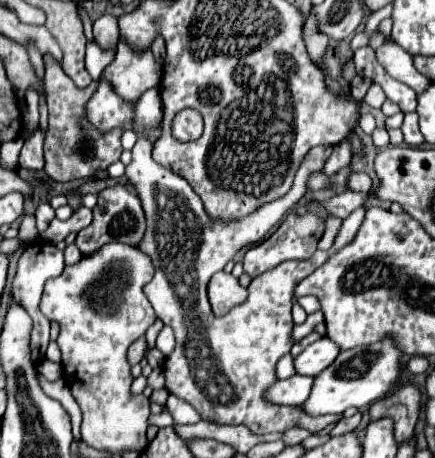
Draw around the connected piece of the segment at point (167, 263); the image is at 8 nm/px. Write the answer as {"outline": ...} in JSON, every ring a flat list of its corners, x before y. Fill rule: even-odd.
{"outline":[[150,141,136,143,136,147,132,149,132,161,130,161,130,165,136,165,136,171,140,171,140,203,142,203,144,215,146,215,146,223,148,223,148,227,146,227,146,231,144,231,144,239,140,241,140,245,138,245,138,247,140,247,140,249,142,249,142,251,152,259,154,269,156,269,154,279,144,287,144,293,146,293,148,301,152,303,152,307,154,307,154,311,156,311,158,319,162,319,162,321,164,321,164,325,170,325,170,327,174,329,174,335,176,335,176,349,174,349,174,353,164,361,166,389,168,389,170,393,174,393,174,395,182,397,184,401,188,401,188,403,190,403,190,405,200,413,200,417,202,417,204,421,218,423,218,425,246,425,252,433,256,433,256,435,266,435,266,433,274,433,274,431,286,431,286,429,290,429,290,427,302,427,302,429,308,429,308,431,312,431,312,433,318,433,318,431,322,431,324,427,328,427,332,421,340,419,340,417,304,417,304,413,296,413,296,407,264,405,264,401,260,401,260,393,264,393,264,389,266,389,268,385,272,385,272,381,276,381,274,367,276,367,278,359,280,359,282,355,290,353,290,349,292,349,290,333,292,333,292,325,294,325,294,323,292,323,292,313,290,313,290,311,292,311,292,291,294,291,294,287,296,287,304,277,308,277,312,271,316,271,316,269,326,261,326,257,328,257,328,255,332,255,336,249,342,249,344,245,348,245,348,241,352,241,352,237,356,235,356,231,358,231,358,227,360,227,360,223,362,223,362,219,364,219,366,209,362,209,362,207,360,207,360,209,352,211,352,213,350,213,350,217,343,220,340,235,336,237,334,247,332,247,330,251,316,251,316,253,314,253,314,257,312,257,312,259,308,259,308,261,291,260,283,262,274,269,266,271,262,275,254,278,248,286,248,298,246,301,242,303,240,307,232,308,224,315,224,317,222,317,222,319,216,319,216,317,214,317,214,313,212,313,212,309,210,309,210,303,208,303,208,297,206,297,206,285,208,285,210,277,212,277,216,271,222,271,222,269,224,269,224,265,226,265,228,261,232,261,232,259,234,259,234,255,236,255,242,247,254,245,256,241,262,241,262,237,266,237,266,231,270,231,270,229,274,227,274,223,276,223,276,221,280,221,280,219,282,219,282,215,286,215,286,213,288,213,288,209,292,209,292,205,296,205,296,203,304,197,304,193,308,191,308,179,310,179,310,175,312,175,312,173,320,173,320,171,324,171,324,163,328,161,330,153,332,153,332,147,312,147,312,149,308,151,308,155,304,157,304,161,302,161,302,165,300,165,300,169,298,169,298,173,296,173,296,177,294,177,294,185,292,185,292,189,290,189,284,197,280,197,280,199,276,199,276,201,272,201,272,203,268,203,268,205,260,207,256,213,252,213,252,215,248,215,248,217,244,217,244,219,240,219,240,221,232,221,232,223,224,223,224,225,220,225,220,223,212,221,212,219,204,213,204,205,202,205,200,197,194,193,194,189,188,185,188,181,186,181,184,177,180,177,178,173,174,173,174,171,172,171,172,169,168,169,168,167,158,165,158,163,152,159,152,143,150,143]]}

